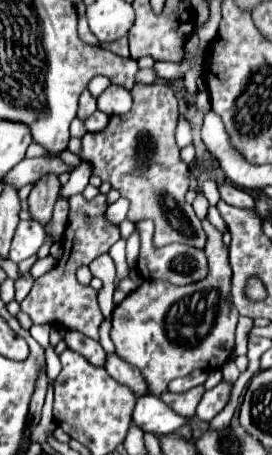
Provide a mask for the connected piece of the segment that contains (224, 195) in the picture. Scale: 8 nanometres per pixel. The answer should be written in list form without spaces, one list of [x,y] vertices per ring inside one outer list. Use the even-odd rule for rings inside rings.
[[[222,184],[222,186],[218,186],[218,190],[220,190],[220,198],[226,204],[240,206],[240,208],[254,208],[254,198],[248,192],[244,192],[242,188],[232,186],[232,184]]]

